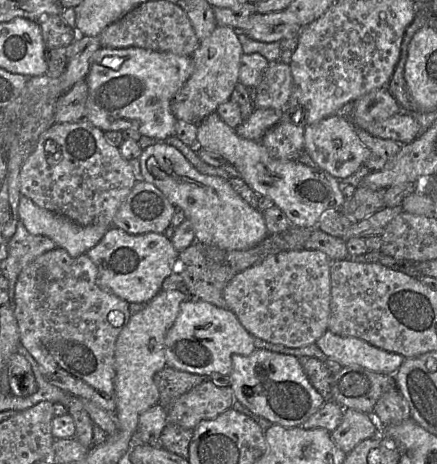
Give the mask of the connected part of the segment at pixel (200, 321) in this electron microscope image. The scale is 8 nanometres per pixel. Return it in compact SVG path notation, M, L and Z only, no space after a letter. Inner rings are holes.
M186 300L180 305L180 312L165 337L167 367L189 373L209 376L212 373L230 375L232 355L248 356L256 349L252 336L229 309L217 307L208 302Z

